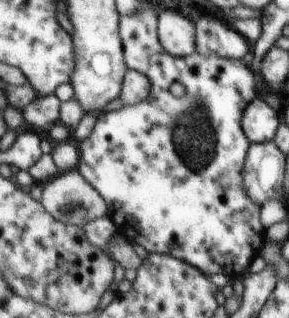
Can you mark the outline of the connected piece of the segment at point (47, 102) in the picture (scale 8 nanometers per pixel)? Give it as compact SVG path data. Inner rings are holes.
M55 94L40 96L22 109L26 123L30 123L36 131L44 134L53 123L60 121L60 99Z

